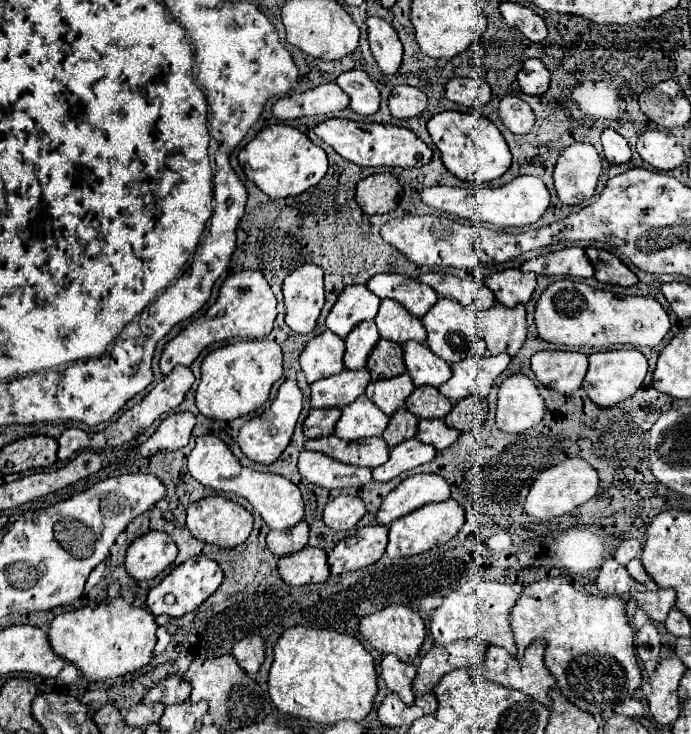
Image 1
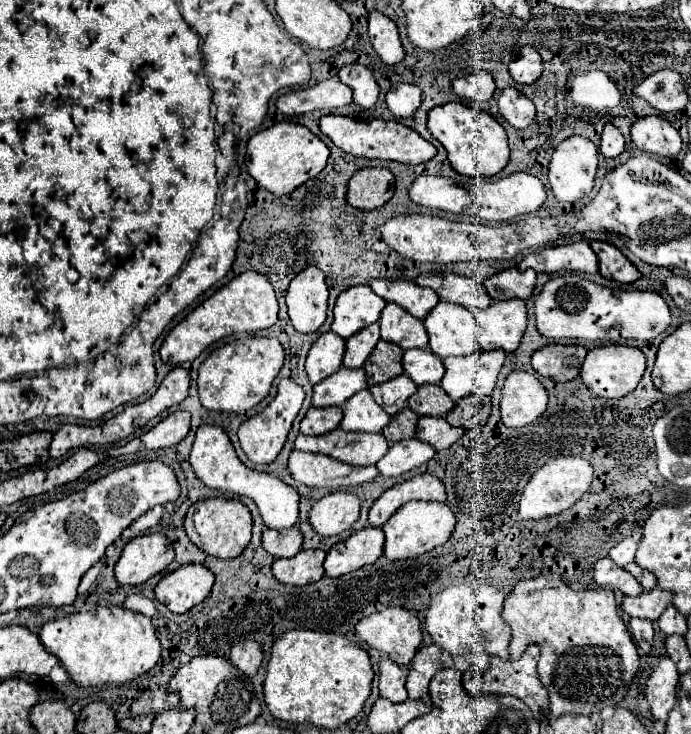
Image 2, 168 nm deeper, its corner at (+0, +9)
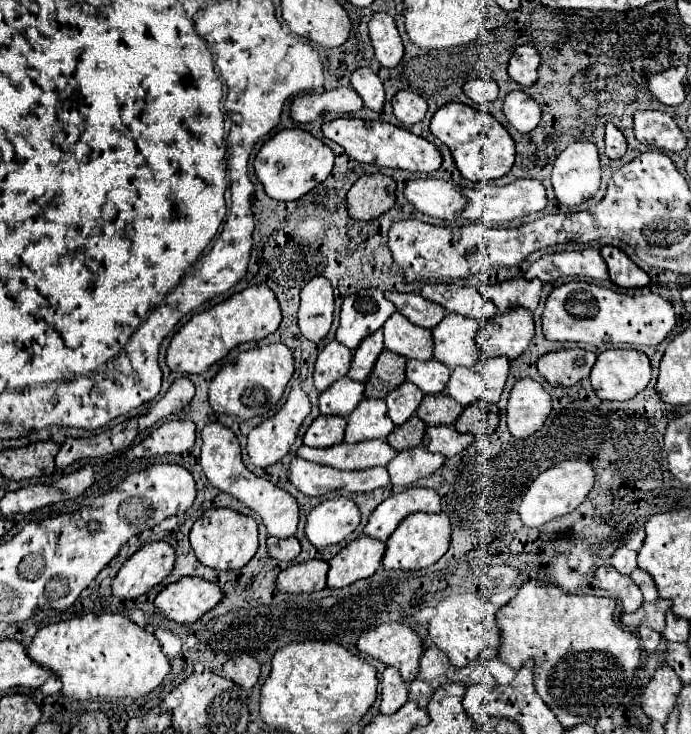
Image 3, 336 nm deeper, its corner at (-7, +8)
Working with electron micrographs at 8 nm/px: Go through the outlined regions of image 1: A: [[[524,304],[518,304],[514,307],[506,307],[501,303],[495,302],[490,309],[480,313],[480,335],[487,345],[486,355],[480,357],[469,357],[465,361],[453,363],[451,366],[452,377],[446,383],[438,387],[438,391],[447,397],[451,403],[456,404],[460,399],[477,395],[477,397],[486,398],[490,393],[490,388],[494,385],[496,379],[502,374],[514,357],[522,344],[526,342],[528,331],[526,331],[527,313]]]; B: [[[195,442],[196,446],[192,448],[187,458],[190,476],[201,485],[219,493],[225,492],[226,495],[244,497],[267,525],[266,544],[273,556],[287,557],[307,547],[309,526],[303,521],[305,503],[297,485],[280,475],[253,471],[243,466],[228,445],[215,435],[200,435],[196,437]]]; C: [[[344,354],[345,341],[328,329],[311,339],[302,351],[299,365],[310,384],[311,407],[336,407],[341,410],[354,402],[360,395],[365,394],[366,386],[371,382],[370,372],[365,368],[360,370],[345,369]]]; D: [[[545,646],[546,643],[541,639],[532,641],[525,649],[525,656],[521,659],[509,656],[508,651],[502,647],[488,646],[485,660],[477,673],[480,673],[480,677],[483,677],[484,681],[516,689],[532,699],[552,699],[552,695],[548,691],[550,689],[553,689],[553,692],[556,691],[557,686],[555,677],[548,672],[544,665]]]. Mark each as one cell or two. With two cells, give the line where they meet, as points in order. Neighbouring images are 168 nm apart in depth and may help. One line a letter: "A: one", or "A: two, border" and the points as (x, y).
A: two, border (486, 355), (505, 352), (510, 358)
B: two, border (302, 520), (287, 529), (268, 530)
C: two, border (344, 369), (324, 378), (319, 378), (310, 384)
D: one

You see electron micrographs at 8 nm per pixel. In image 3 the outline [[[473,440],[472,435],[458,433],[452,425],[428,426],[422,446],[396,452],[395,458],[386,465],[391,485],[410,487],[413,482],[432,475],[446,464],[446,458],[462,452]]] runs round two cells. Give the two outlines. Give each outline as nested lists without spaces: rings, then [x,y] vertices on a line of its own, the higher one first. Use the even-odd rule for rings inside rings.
[[[452,425],[428,426],[422,446],[427,452],[450,458],[462,452],[473,440],[472,435],[458,433]]]
[[[423,446],[396,452],[395,458],[386,465],[390,483],[394,486],[408,486],[415,481],[432,475],[446,464],[446,458],[439,453],[427,452]]]

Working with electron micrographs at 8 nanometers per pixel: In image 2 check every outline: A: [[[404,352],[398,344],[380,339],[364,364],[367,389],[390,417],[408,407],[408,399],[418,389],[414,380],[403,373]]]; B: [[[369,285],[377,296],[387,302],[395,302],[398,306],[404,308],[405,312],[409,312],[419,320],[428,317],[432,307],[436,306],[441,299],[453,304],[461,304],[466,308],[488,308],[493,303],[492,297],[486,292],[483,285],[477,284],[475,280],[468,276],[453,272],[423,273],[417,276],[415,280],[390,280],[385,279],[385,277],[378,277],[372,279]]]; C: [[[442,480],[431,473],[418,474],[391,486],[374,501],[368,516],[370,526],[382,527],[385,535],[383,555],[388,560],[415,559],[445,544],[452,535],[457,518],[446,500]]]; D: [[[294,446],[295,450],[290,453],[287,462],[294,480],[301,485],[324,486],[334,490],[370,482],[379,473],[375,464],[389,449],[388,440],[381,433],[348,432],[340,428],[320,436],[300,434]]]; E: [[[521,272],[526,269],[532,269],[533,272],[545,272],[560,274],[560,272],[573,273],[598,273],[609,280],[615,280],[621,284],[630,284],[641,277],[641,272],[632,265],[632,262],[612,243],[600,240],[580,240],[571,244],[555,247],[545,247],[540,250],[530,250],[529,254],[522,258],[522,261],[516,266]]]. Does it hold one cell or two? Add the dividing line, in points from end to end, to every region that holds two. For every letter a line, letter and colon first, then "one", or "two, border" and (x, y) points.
A: two, border (402, 373), (386, 381), (369, 386)
B: two, border (415, 280), (417, 283), (429, 287), (441, 298)
C: two, border (444, 502), (419, 499), (408, 501), (383, 524), (383, 527)
D: two, border (295, 449), (325, 453), (352, 465), (374, 465)
E: two, border (589, 241), (591, 250), (597, 258), (599, 271)

